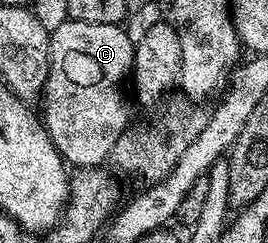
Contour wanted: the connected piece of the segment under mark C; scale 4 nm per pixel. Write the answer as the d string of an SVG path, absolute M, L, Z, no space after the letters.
M68 19L56 28L54 32L50 33L50 69L48 70L48 78L46 79L46 91L41 97L40 105L40 119L46 125L48 134L52 138L52 142L56 145L57 150L62 155L63 161L69 165L76 165L76 168L96 168L99 167L103 161L105 163L110 156L112 147L115 146L116 141L120 138L120 134L126 132L129 127L130 121L130 108L126 102L124 92L120 89L122 82L129 79L133 71L134 62L134 42L129 38L125 27L116 24L97 25L88 22L76 22L75 20Z

